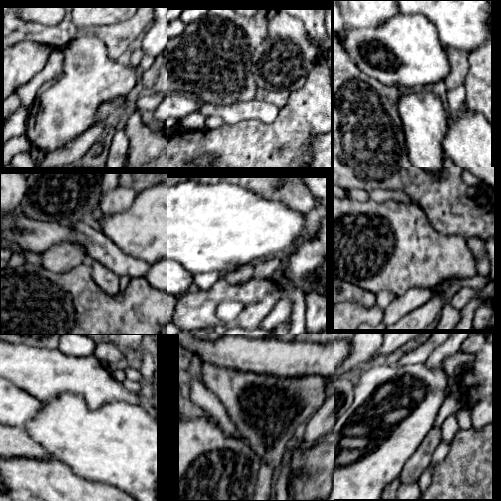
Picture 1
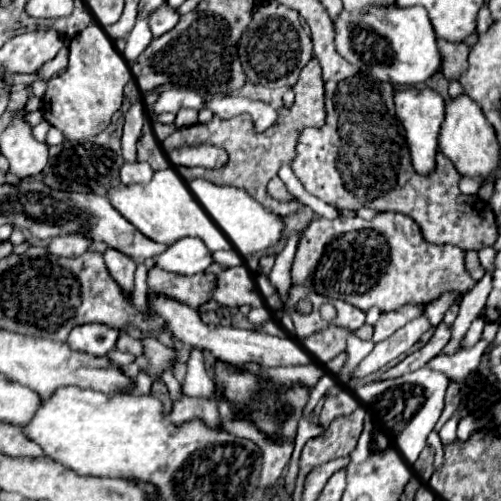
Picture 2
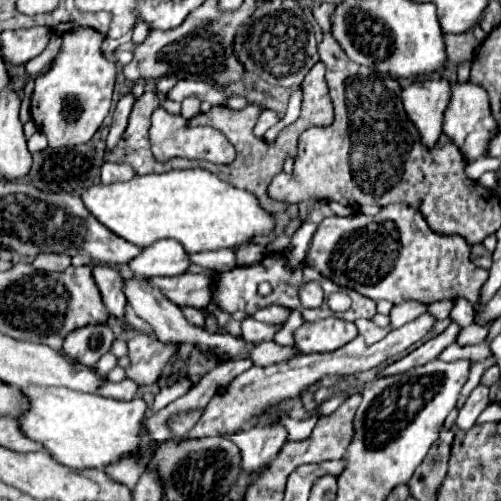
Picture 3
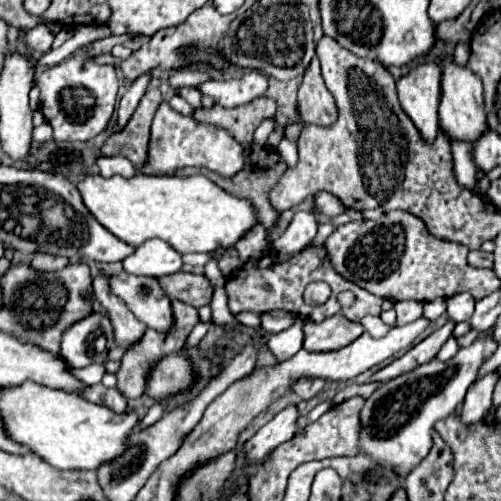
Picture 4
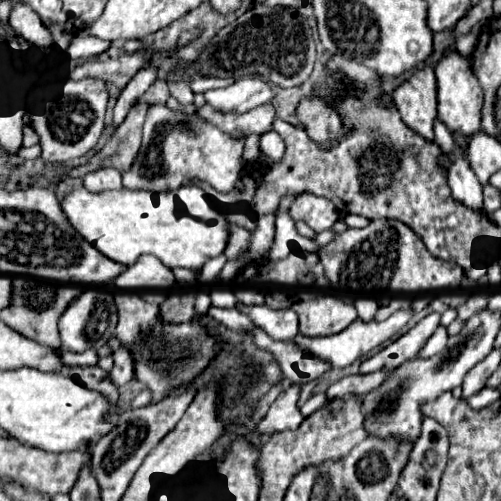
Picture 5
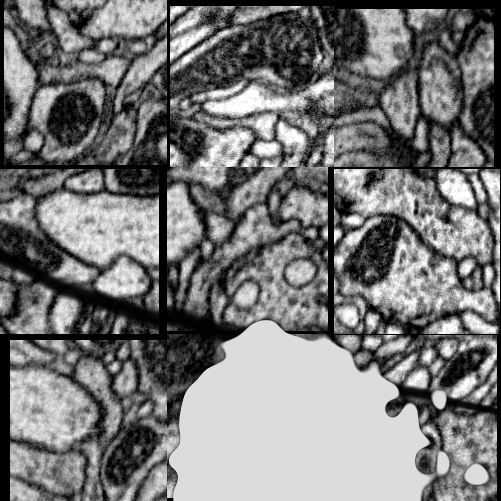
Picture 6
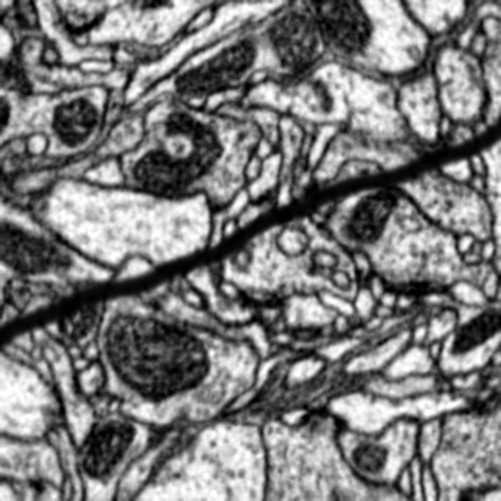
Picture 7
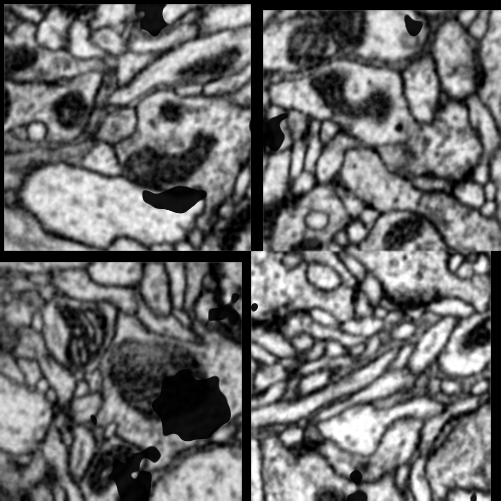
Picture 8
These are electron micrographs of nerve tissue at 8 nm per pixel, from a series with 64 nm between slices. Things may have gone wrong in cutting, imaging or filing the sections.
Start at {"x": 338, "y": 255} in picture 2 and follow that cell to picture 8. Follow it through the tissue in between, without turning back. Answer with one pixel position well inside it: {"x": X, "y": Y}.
{"x": 414, "y": 272}

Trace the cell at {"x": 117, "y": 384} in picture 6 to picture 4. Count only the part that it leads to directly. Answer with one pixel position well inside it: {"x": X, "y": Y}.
{"x": 133, "y": 379}

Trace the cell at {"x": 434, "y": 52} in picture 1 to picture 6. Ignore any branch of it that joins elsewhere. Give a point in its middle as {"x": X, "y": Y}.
{"x": 361, "y": 27}

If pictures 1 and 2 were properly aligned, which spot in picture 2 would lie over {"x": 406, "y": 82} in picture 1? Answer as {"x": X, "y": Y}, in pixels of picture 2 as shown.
{"x": 408, "y": 82}

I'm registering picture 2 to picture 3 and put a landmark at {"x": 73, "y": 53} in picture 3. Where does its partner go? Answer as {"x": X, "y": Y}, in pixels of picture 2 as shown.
{"x": 85, "y": 53}

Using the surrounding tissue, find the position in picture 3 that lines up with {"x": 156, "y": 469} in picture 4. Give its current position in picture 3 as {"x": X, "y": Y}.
{"x": 155, "y": 456}

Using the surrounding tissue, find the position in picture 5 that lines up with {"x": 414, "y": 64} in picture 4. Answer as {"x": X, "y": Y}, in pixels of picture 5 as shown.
{"x": 417, "y": 77}

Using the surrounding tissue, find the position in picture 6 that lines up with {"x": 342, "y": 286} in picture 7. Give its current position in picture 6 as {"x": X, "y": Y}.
{"x": 347, "y": 322}

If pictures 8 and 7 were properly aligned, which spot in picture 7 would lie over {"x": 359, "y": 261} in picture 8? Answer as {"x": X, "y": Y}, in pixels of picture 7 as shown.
{"x": 360, "y": 242}

